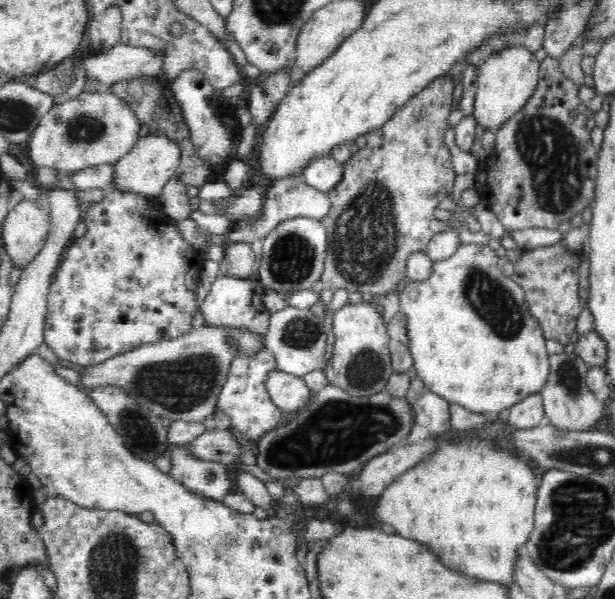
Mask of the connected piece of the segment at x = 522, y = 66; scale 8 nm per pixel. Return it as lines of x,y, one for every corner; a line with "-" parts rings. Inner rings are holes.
525,46
510,48
510,51
503,51
500,55
487,59
479,68
478,91
474,96
473,117
476,122
494,133
509,118
521,111
530,96
537,91
540,66
541,62

